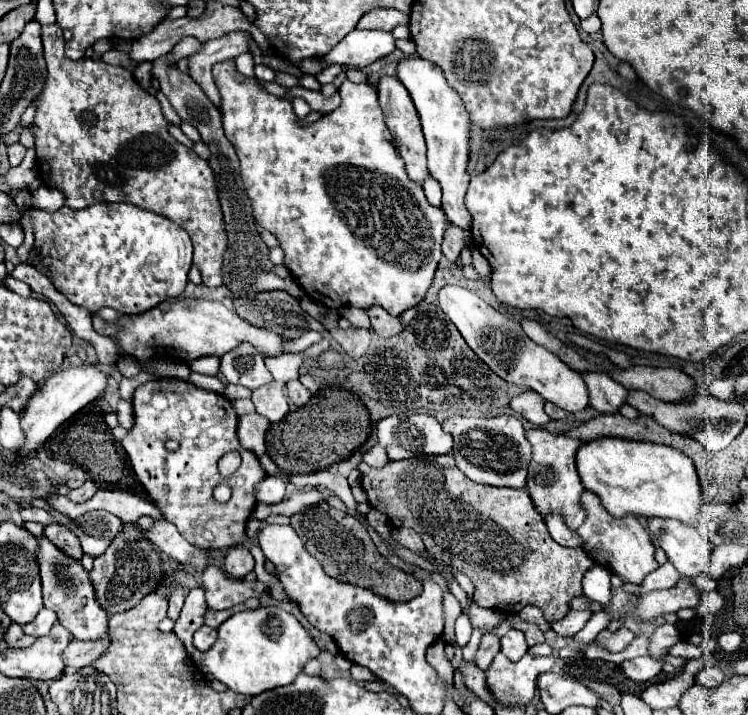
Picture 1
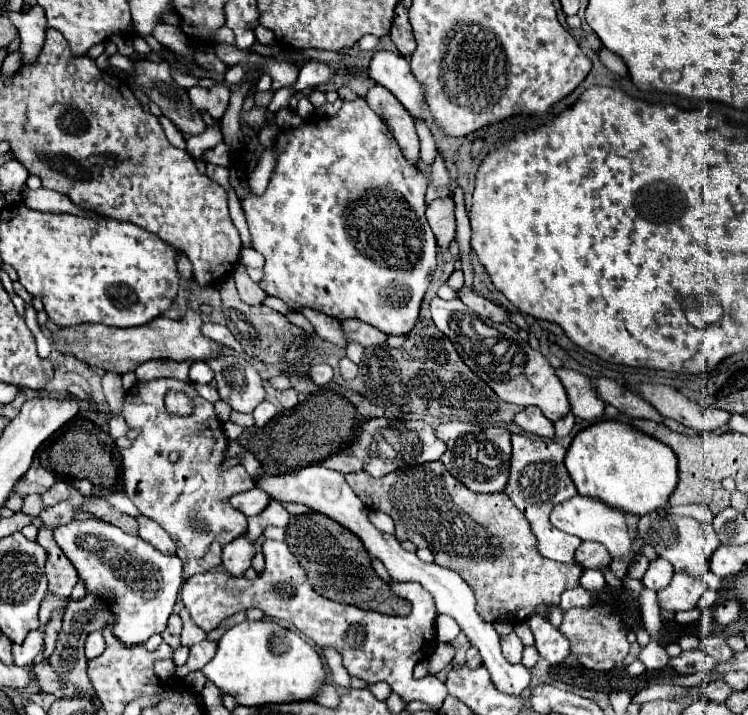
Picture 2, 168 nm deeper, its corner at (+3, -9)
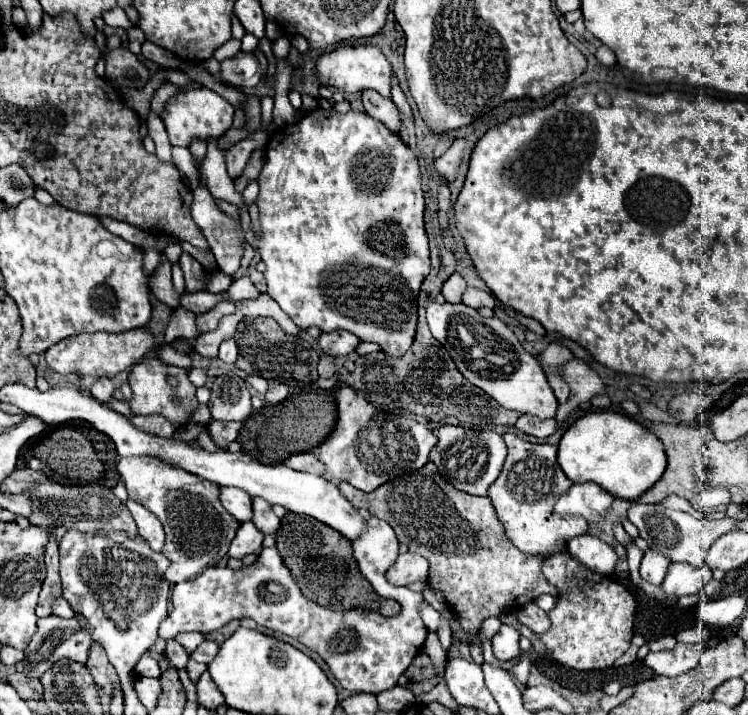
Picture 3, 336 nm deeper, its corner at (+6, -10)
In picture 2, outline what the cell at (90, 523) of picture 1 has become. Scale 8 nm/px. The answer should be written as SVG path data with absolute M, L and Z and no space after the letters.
M73 520L69 524L57 526L53 530L53 536L55 536L55 542L59 544L59 548L77 568L79 578L87 586L87 592L95 592L95 594L101 594L103 598L109 598L109 604L117 602L117 608L113 608L113 614L115 614L113 634L123 644L127 644L127 646L143 644L153 634L161 634L165 630L167 620L173 612L175 600L179 596L179 588L183 586L183 568L181 568L181 560L177 556L161 554L153 546L145 544L139 536L129 536L123 530L119 530L117 526L113 526L109 522L101 522L101 520Z

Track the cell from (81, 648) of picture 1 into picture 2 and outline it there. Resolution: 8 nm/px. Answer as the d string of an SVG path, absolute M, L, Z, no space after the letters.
M41 662L33 666L33 676L39 682L41 690L47 694L59 694L61 690L61 674L49 664L49 662Z

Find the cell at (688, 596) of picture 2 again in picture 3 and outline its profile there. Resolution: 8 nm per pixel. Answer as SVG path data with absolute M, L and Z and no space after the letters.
M670 563L662 589L666 595L682 597L700 593L712 579L712 569L704 563L702 567L692 567L688 563Z

